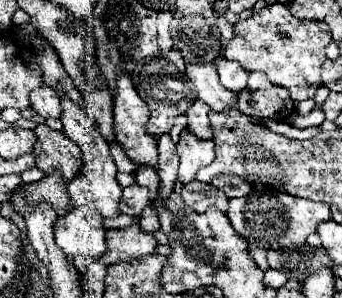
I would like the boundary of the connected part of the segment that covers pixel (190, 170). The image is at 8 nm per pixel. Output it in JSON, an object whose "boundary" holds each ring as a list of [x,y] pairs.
{"boundary":[[[183,131],[181,141],[177,143],[177,153],[179,153],[179,181],[187,185],[195,181],[199,169],[213,163],[215,145],[213,141],[193,139],[193,135],[187,135],[187,131]]]}

